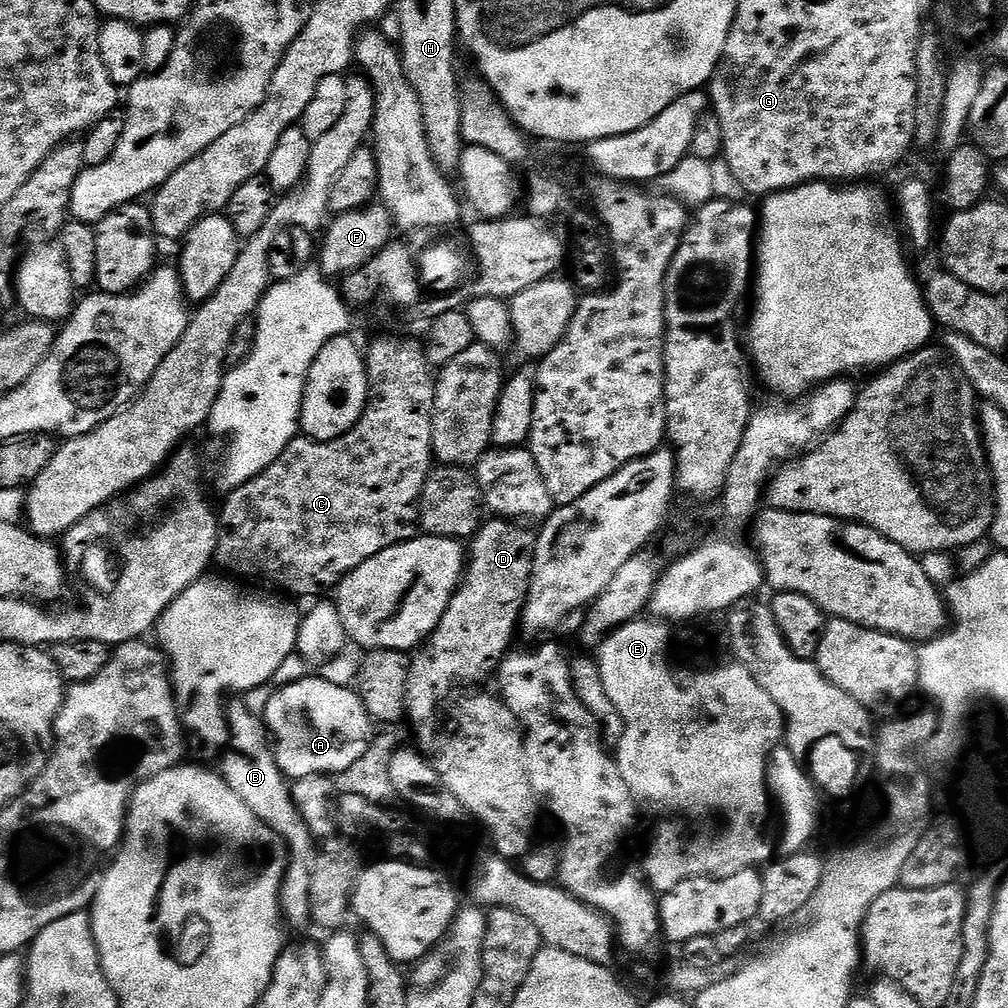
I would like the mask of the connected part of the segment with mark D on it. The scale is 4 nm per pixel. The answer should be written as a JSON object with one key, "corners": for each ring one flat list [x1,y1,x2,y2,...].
{"corners":[[501,518,489,520,489,524,488,521,481,523,470,541,464,579,452,595,450,606,446,606,446,614,442,614,436,629,408,665,404,710,407,723,412,723,415,743,424,750,437,747,440,703,451,694,452,687,455,684,480,684,487,676,495,677,513,647,512,639,518,636,537,537,528,529,531,527,523,523]]}

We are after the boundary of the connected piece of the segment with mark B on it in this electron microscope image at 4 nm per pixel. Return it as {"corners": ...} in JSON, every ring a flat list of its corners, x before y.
{"corners":[[244,702,229,703,226,708,227,735,230,737,232,752,224,760,222,775,224,781,258,814,263,824,267,824,281,841,288,843,290,863,286,868,286,875,282,885,282,912,292,924,308,924,311,917,310,890,314,863,314,837,312,831,301,818,296,804,292,801,292,789,289,781,281,772,273,741,270,739,268,725,261,717,250,714]]}

